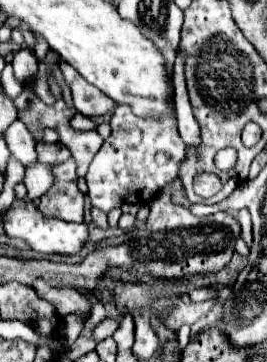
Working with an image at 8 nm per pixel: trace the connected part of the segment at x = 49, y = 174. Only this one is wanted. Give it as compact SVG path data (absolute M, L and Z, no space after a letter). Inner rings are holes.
M33 163L29 167L25 167L25 185L29 189L29 195L25 201L33 201L35 197L43 195L51 185L53 185L55 177L51 167L43 165L43 163Z

